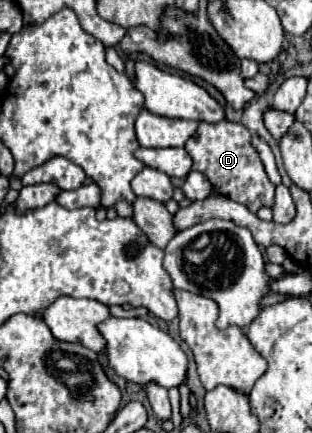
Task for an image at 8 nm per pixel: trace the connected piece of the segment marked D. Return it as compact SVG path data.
M221 121L219 125L199 123L185 149L193 159L193 171L203 173L219 195L245 205L251 213L275 205L275 185L269 181L259 153L251 145L251 131L245 125L231 121Z

